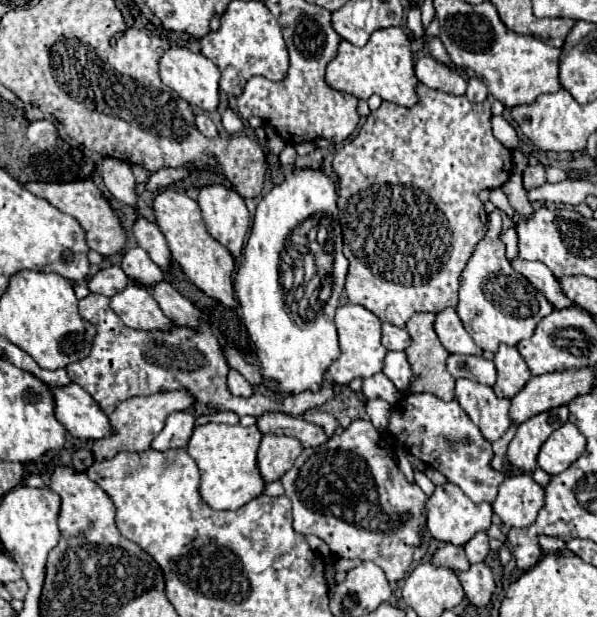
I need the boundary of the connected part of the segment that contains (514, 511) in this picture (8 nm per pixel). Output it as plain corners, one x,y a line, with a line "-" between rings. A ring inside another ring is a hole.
529,473
507,477
499,485
493,511
507,527
527,527
535,521
543,507
543,487
537,485

